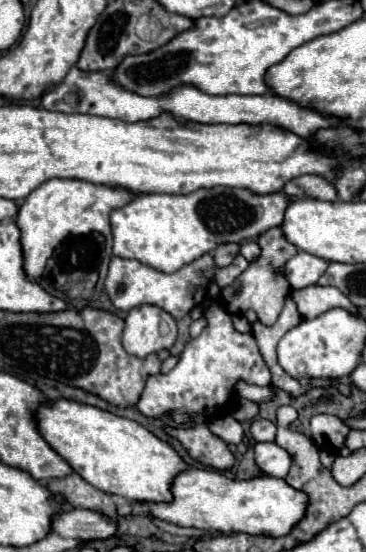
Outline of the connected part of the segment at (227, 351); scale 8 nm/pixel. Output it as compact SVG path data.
M206 299L202 303L202 319L206 319L206 327L196 339L186 343L176 367L168 375L158 373L146 379L146 387L136 405L146 417L162 417L172 413L174 421L180 425L198 411L214 413L218 407L228 409L228 405L236 399L236 381L246 381L252 385L272 383L270 369L258 351L254 335L238 333L232 327L230 313L218 301Z

